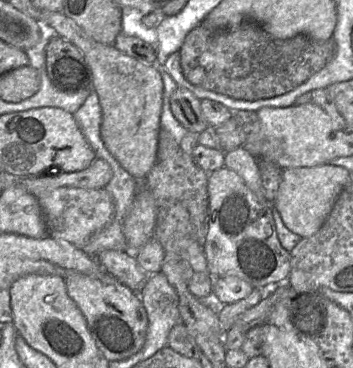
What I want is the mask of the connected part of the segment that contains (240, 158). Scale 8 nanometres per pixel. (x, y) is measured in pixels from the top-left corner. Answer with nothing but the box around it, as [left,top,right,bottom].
[224,146,274,207]

